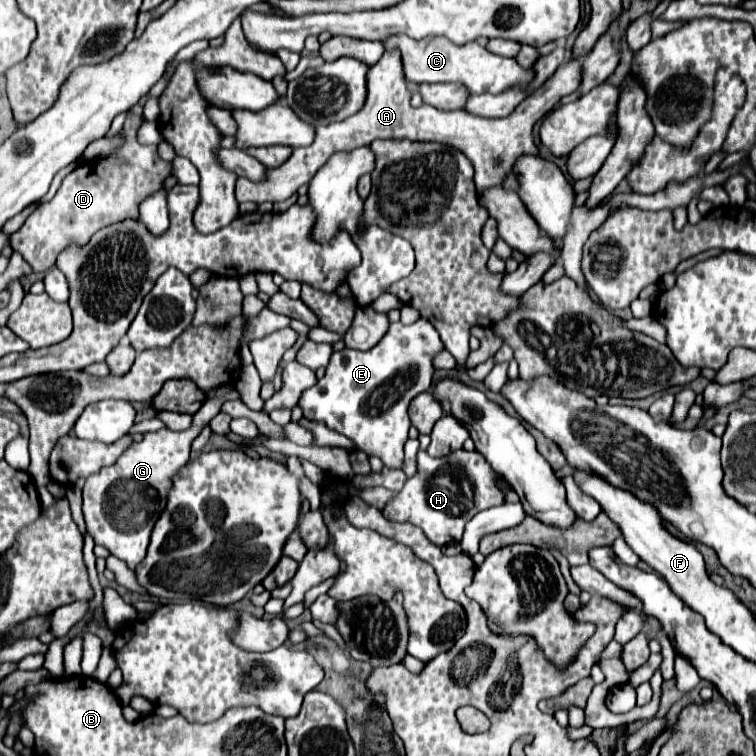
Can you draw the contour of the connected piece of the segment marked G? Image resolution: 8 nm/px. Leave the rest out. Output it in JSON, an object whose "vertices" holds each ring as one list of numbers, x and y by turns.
{"vertices":[[237,387,221,397,207,399,205,405,193,415,189,429,171,431,165,427,155,433,143,433,143,439,139,443,131,443,131,447,127,447,127,451,123,451,123,455,111,467,103,467,95,475,87,477,83,487,83,517,87,533,91,533,97,545,107,547,111,555,125,561,131,571,135,571,145,557,151,529,165,509,171,477,189,461,191,443,205,425,201,417,213,419,221,411,221,405,231,399,239,399]]}

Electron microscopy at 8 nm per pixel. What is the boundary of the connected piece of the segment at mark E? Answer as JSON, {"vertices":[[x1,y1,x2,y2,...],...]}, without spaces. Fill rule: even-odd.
{"vertices":[[417,319,413,325,393,323,385,337,369,351,353,351,341,349,331,355,331,363,327,365,325,377,317,381,311,389,307,389,299,401,303,407,303,415,307,419,323,421,329,429,349,437,353,441,355,451,363,451,369,457,379,457,387,469,401,469,403,467,403,445,409,433,409,417,407,407,413,397,427,391,433,379,433,355,443,349,441,337,437,329,427,319]]}

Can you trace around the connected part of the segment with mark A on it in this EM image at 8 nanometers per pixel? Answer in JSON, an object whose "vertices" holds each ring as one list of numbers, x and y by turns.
{"vertices":[[387,51,371,69,367,75,367,101,365,107,347,117,341,123,329,123,325,127,315,127,315,139,307,147,297,147,293,149,293,155,275,169,267,169,267,179,259,183,251,183,249,179,239,177,237,179,237,201,253,201,257,205,271,201,283,201,289,199,301,185,307,185,313,175,317,173,319,167,327,163,327,159,335,151,353,151,357,147,369,145,375,139,411,139,411,141,439,141,445,145,455,145,459,147,469,161,475,167,475,185,477,191,483,191,487,187,503,183,503,171,507,167,513,167,515,159,519,155,539,155,533,137,531,137,531,127,543,119,557,103,561,97,571,95,579,87,581,79,581,59,571,59,565,61,543,87,533,91,515,111,507,117,501,119,485,119,471,115,467,111,439,111,429,105,421,105,413,109,409,105,409,91,405,85,403,77,403,65,401,65,401,55,399,51]]}

